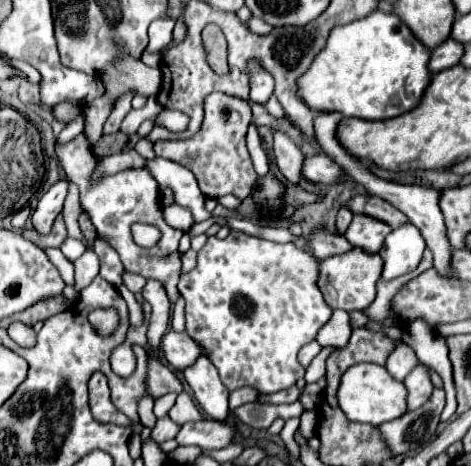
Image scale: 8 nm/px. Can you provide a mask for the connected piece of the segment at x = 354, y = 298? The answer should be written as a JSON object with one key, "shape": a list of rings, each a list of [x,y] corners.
{"shape":[[[352,248],[344,254],[336,254],[320,262],[320,280],[318,286],[324,294],[324,300],[330,308],[340,308],[346,312],[366,310],[376,298],[376,282],[382,274],[382,260],[378,254],[368,254],[362,248]]]}

